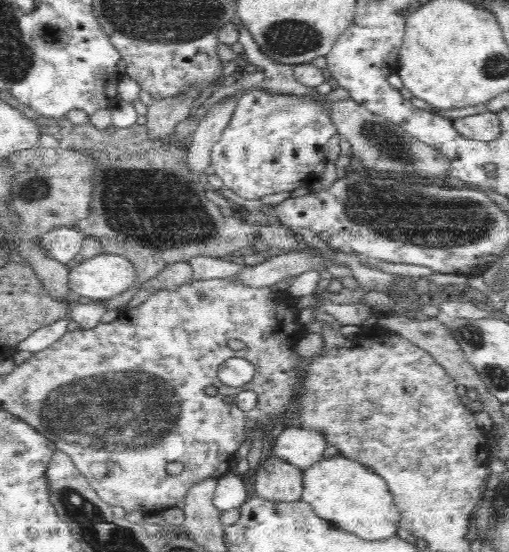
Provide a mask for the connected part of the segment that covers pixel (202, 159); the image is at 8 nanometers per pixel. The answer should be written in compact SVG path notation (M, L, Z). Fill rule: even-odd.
M246 88L238 92L235 97L226 97L226 99L212 105L207 111L205 119L195 131L191 147L187 149L186 163L193 173L206 173L206 175L215 173L215 169L210 164L212 149L214 145L218 144L222 130L228 126L230 119L232 119L238 96L242 95L244 91L250 91L250 89L254 88Z

